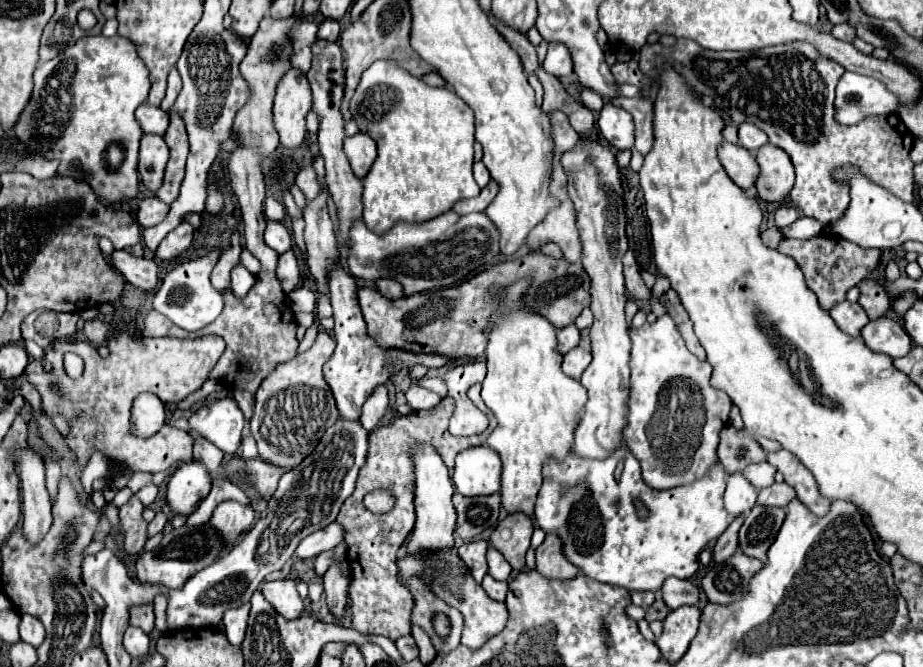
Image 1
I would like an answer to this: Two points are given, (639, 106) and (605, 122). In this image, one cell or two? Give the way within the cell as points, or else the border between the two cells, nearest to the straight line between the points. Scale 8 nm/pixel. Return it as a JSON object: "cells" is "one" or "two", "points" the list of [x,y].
{"cells":"two","points":[[612,102],[615,106],[620,106],[621,108],[627,110],[627,112],[630,112],[631,116],[633,117],[635,125],[634,147]]}

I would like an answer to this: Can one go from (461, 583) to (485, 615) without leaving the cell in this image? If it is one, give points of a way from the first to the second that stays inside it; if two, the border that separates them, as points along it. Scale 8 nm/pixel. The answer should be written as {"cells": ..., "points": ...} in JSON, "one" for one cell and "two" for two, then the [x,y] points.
{"cells":"one","points":[[477,598]]}

